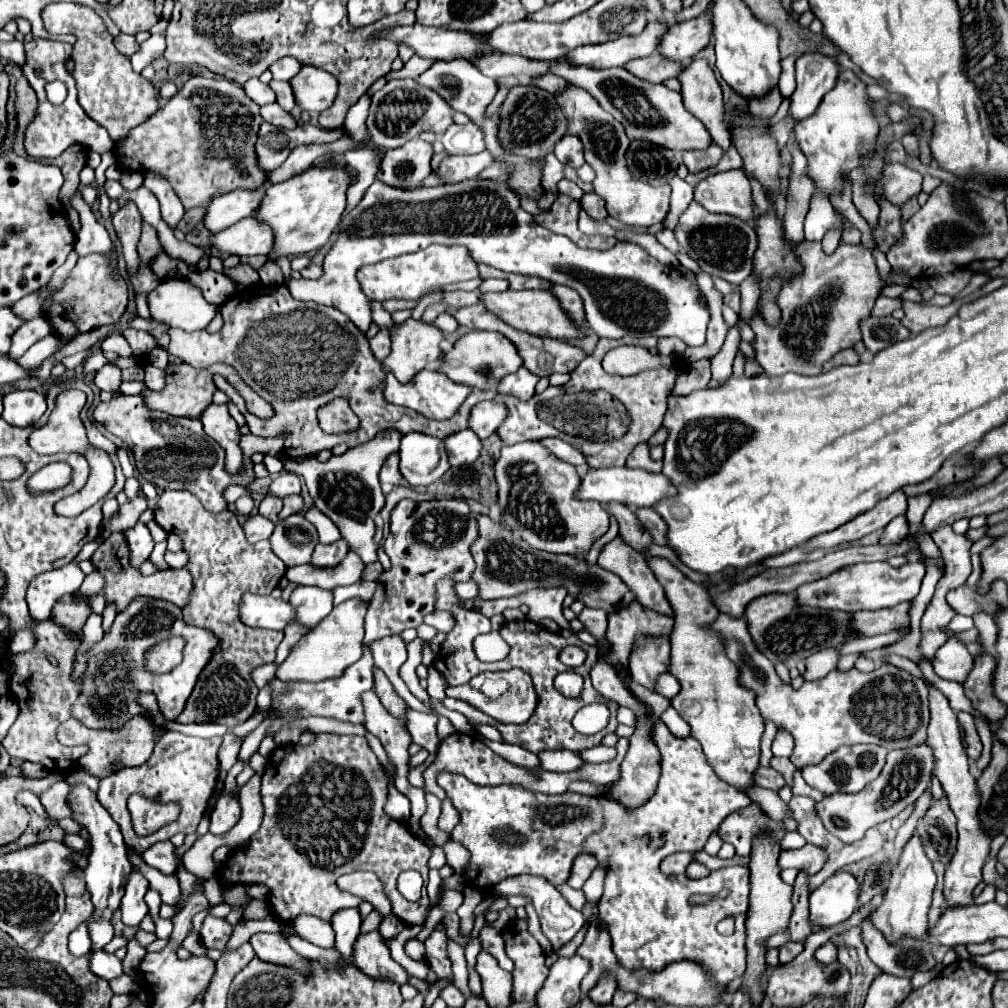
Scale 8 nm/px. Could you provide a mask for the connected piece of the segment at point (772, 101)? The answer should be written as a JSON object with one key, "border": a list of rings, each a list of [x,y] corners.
{"border":[[[774,87],[772,91],[768,91],[768,95],[764,95],[764,99],[752,99],[750,105],[748,105],[748,109],[756,117],[772,117],[778,111],[780,103],[782,103],[780,89]]]}

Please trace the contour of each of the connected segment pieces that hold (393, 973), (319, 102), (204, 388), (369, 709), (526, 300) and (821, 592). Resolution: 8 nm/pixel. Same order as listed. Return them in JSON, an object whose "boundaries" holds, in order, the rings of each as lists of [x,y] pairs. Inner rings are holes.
{"boundaries":[[[[378,931],[360,935],[352,955],[352,967],[378,981],[392,979],[394,983],[402,985],[408,979],[408,973],[396,961],[392,961],[390,951]]],[[[302,67],[302,71],[290,81],[296,103],[304,111],[324,111],[332,107],[338,91],[336,79],[322,69]]],[[[170,363],[166,367],[166,387],[162,391],[152,391],[152,389],[144,387],[142,399],[148,409],[158,409],[158,411],[164,411],[164,413],[176,415],[176,417],[200,419],[204,409],[208,405],[212,405],[212,395],[216,393],[216,385],[212,383],[212,375],[216,375],[216,373],[218,373],[216,365],[212,365],[204,371],[196,371],[196,367],[188,367],[186,363]]],[[[366,691],[364,693],[364,711],[366,711],[366,723],[364,723],[364,727],[372,733],[372,735],[376,735],[380,741],[382,741],[382,745],[384,745],[384,749],[386,749],[386,753],[388,753],[388,757],[390,757],[390,761],[396,765],[396,779],[394,779],[394,787],[402,793],[402,795],[406,795],[408,799],[410,799],[410,803],[412,803],[412,817],[410,817],[410,821],[408,821],[408,825],[410,825],[410,829],[412,829],[412,833],[416,835],[416,837],[420,837],[420,839],[424,839],[424,831],[420,831],[420,817],[426,813],[426,801],[424,801],[424,791],[422,789],[418,789],[418,787],[412,787],[410,783],[408,783],[408,759],[410,759],[410,755],[408,755],[408,745],[412,743],[412,737],[410,737],[410,733],[400,725],[400,721],[398,719],[394,719],[386,709],[384,709],[384,705],[380,703],[380,699],[376,697],[376,693],[374,691]]],[[[502,291],[502,293],[488,293],[480,295],[480,303],[484,303],[486,311],[492,311],[498,319],[508,323],[510,327],[518,331],[526,331],[540,337],[552,337],[560,341],[568,341],[572,337],[584,337],[586,331],[574,327],[574,323],[568,319],[568,315],[562,311],[558,299],[550,291]]],[[[922,561],[918,563],[906,563],[900,569],[890,567],[888,563],[858,563],[842,567],[840,571],[834,571],[828,577],[822,577],[820,581],[806,583],[796,589],[796,601],[800,605],[810,607],[824,607],[824,609],[838,609],[838,611],[860,611],[860,609],[882,609],[882,607],[894,607],[904,601],[912,601],[922,585],[922,579],[926,575],[926,567]]]]}

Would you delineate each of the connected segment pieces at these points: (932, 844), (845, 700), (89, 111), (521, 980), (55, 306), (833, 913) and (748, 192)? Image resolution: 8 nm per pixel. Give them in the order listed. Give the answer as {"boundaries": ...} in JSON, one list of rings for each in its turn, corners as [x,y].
{"boundaries":[[[[946,797],[932,803],[926,815],[918,819],[916,831],[932,861],[942,861],[946,865],[956,853],[956,817],[948,807]]],[[[884,663],[882,667],[870,673],[860,673],[858,669],[850,669],[850,671],[834,669],[824,679],[804,683],[798,691],[794,691],[790,685],[784,683],[770,685],[766,695],[762,697],[762,705],[758,703],[758,707],[764,719],[772,719],[778,729],[788,729],[794,735],[796,747],[792,753],[792,761],[796,769],[822,761],[828,753],[836,751],[842,745],[874,743],[892,751],[892,749],[906,749],[910,745],[924,743],[926,727],[930,721],[926,683],[920,677],[914,677],[908,671],[902,671],[888,663]]],[[[50,3],[42,11],[42,21],[48,33],[72,33],[76,35],[72,61],[78,87],[78,101],[86,115],[100,123],[116,143],[122,135],[126,137],[132,127],[144,123],[160,109],[160,97],[154,85],[140,73],[132,71],[130,59],[122,55],[108,35],[102,19],[94,9],[86,9],[76,3]]],[[[524,919],[510,921],[502,931],[502,939],[506,943],[506,955],[514,961],[514,1001],[536,999],[540,985],[544,985],[544,979],[548,977],[548,967],[544,965],[546,955],[528,933]]],[[[102,255],[80,257],[76,267],[68,273],[64,285],[44,301],[42,313],[48,315],[48,321],[54,333],[60,337],[60,345],[56,347],[56,351],[62,351],[76,335],[88,333],[108,323],[116,323],[124,315],[128,293],[122,277],[116,277],[116,279],[112,277],[110,265],[114,261],[116,261],[116,255],[112,255],[112,259]]],[[[844,871],[834,873],[810,893],[810,923],[822,929],[844,923],[858,907],[858,881]]],[[[742,169],[708,175],[694,189],[694,199],[712,213],[728,213],[744,221],[756,219],[752,185]]]]}

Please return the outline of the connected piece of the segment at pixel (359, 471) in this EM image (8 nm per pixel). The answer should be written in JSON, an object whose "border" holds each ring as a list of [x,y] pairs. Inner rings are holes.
{"border":[[[382,431],[380,435],[376,435],[376,439],[370,439],[360,447],[352,447],[344,455],[338,457],[332,455],[326,463],[318,461],[316,457],[292,459],[288,455],[282,455],[284,469],[290,473],[298,473],[304,479],[314,505],[336,523],[342,537],[348,541],[350,549],[362,557],[364,565],[378,561],[376,555],[378,545],[374,543],[374,521],[372,521],[374,515],[384,507],[384,495],[380,491],[378,471],[384,459],[390,453],[398,451],[400,439],[402,435],[398,431]]]}

